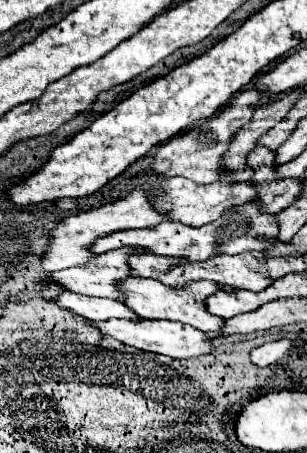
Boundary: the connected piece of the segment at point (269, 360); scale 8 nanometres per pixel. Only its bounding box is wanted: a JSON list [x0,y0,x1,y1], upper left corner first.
[251,338,291,366]

